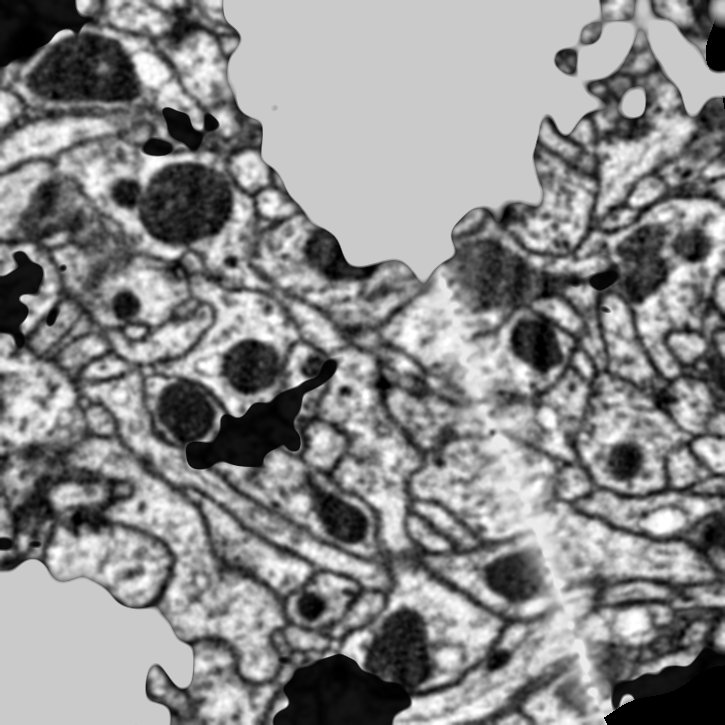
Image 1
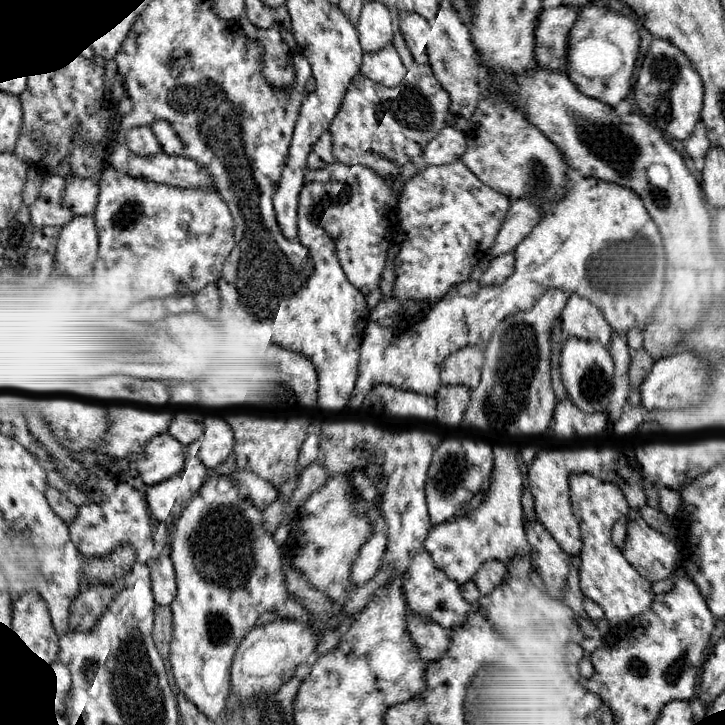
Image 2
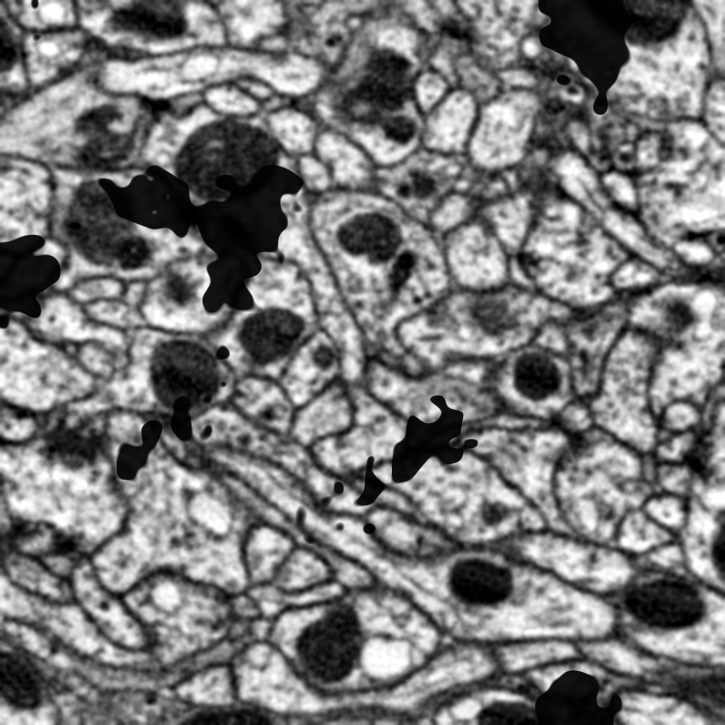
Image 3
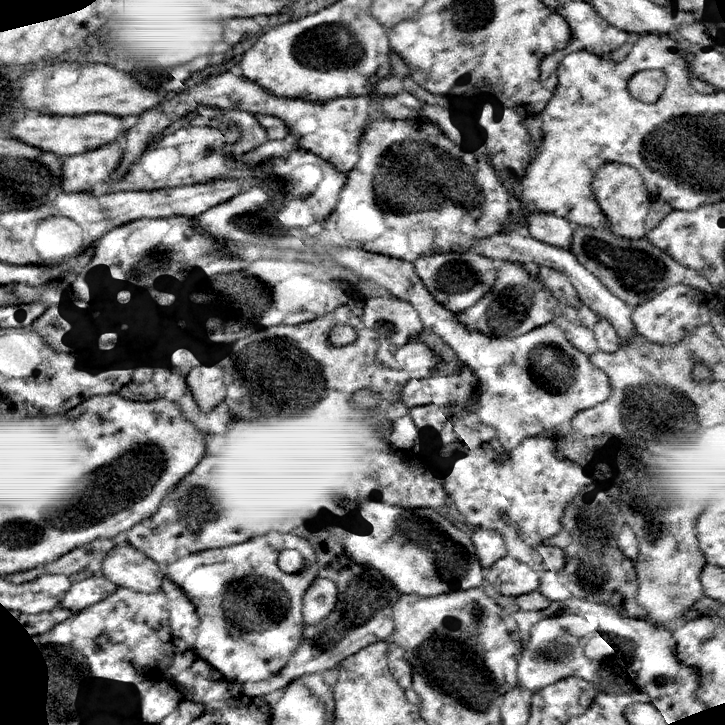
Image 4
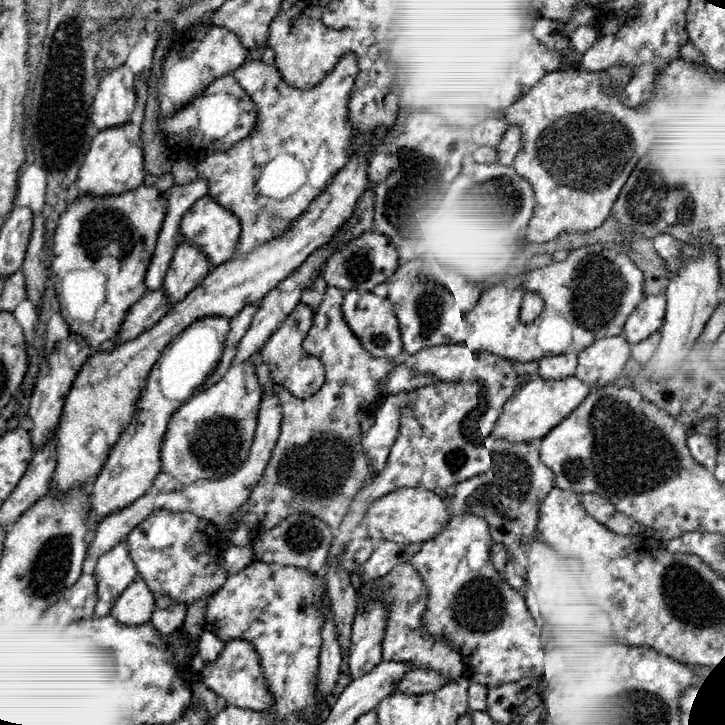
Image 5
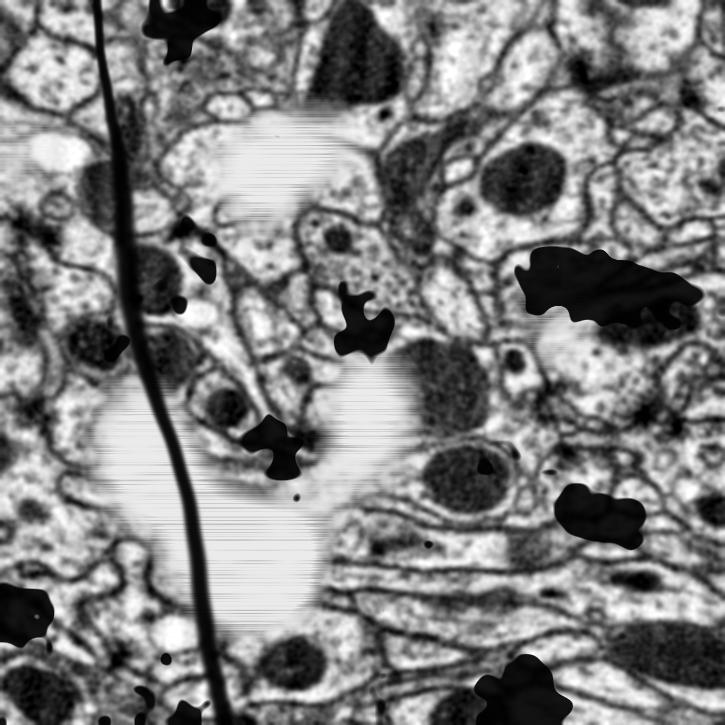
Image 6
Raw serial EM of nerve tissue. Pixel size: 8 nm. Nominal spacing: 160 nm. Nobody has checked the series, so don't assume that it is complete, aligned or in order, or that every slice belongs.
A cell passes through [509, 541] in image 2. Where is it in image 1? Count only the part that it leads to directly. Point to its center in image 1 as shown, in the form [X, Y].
[126, 397]

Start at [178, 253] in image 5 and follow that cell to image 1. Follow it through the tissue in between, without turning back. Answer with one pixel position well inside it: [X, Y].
[329, 596]

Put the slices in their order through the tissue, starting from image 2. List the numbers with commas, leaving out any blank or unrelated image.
2, 1, 3, 5, 6, 4

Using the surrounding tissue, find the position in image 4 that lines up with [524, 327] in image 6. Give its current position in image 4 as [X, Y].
[206, 466]

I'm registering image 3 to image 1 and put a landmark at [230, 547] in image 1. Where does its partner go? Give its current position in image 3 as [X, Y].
[202, 510]

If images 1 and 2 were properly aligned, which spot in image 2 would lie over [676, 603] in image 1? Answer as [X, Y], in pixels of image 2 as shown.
[563, 28]

